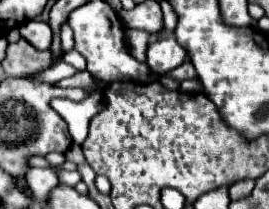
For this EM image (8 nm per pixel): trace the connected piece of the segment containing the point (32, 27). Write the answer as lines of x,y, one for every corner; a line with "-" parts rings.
28,21
18,31
20,31
22,39
26,39
32,47
36,47
40,51
48,49
52,43
52,29
44,21

